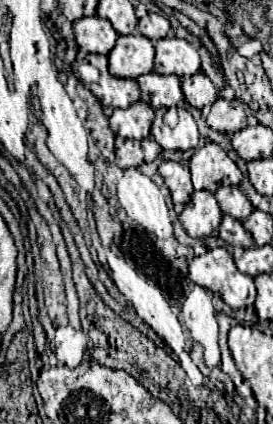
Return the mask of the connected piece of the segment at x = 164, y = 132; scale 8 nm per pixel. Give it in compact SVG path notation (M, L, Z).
M183 107L157 109L155 121L151 125L151 135L163 149L187 151L199 143L197 123Z

